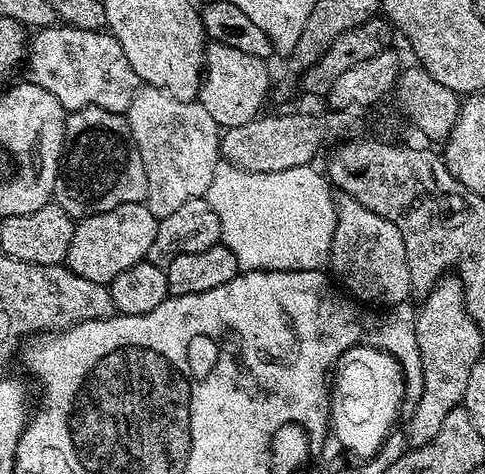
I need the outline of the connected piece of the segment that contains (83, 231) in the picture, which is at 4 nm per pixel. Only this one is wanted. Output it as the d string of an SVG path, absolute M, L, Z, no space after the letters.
M145 202L120 204L120 208L81 219L72 232L72 244L68 244L64 264L76 272L76 276L84 276L84 280L108 284L116 280L120 272L132 268L132 264L146 261L148 248L152 248L152 240L156 240L159 221Z

